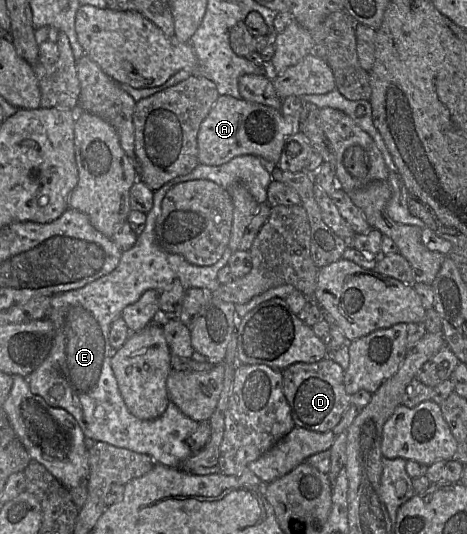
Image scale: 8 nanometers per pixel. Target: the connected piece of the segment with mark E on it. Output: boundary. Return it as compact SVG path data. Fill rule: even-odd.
M236 156L227 163L218 166L198 164L186 175L178 176L153 191L153 206L146 214L145 227L137 236L136 243L127 251L121 253L117 267L109 274L81 287L52 297L48 317L54 325L54 339L50 352L44 361L28 378L30 391L42 397L52 407L61 408L70 413L79 424L85 437L95 441L105 442L115 447L126 448L137 453L149 455L156 464L168 467L182 468L183 461L192 454L187 444L187 438L196 431L199 423L184 415L178 407L169 402L165 412L153 420L141 420L130 413L120 394L117 380L111 367L114 349L109 343L111 324L121 317L123 309L139 300L147 290L162 291L171 285L181 285L183 288L200 288L212 293L221 283L217 276L219 270L228 264L232 252L226 248L222 257L211 266L196 266L187 262L182 256L163 251L158 247L154 237L156 218L161 212L161 203L167 191L175 184L196 179L210 180L227 190L233 184L243 185L259 203L267 202L267 188L272 181L270 163L262 161L258 156Z

